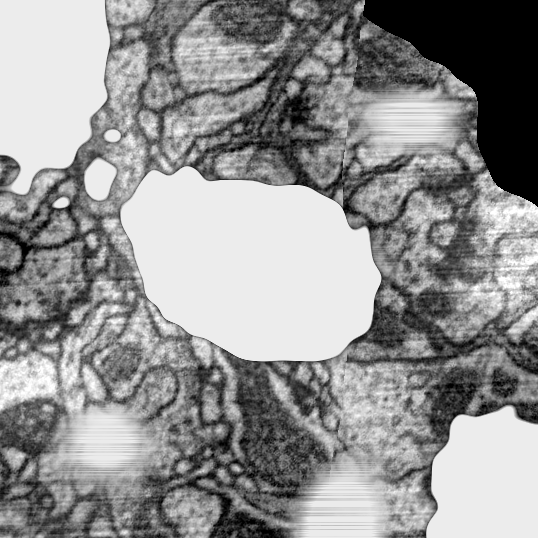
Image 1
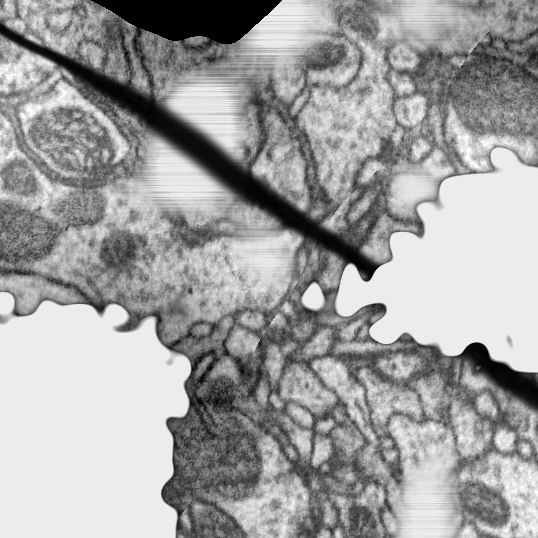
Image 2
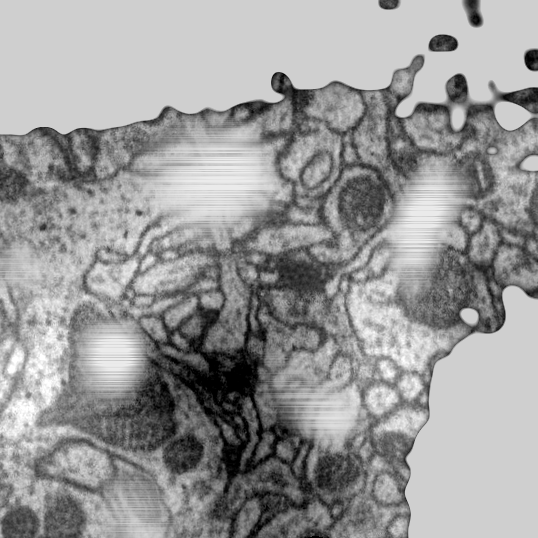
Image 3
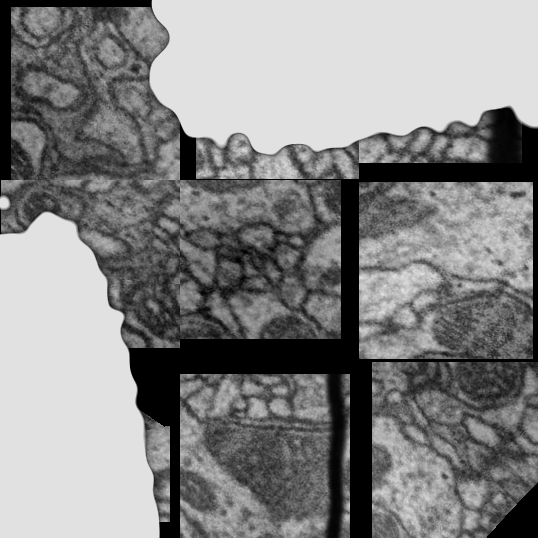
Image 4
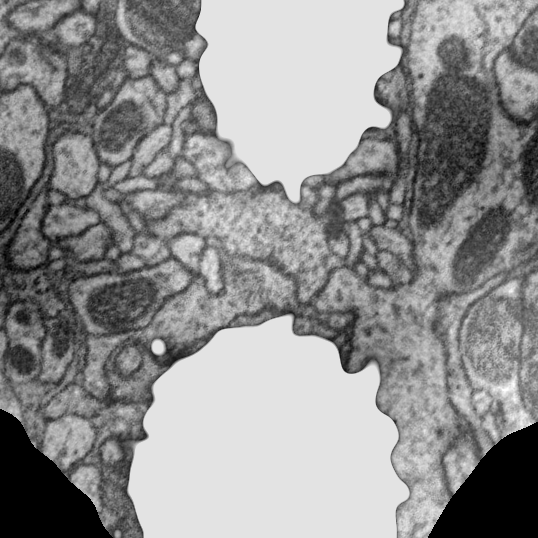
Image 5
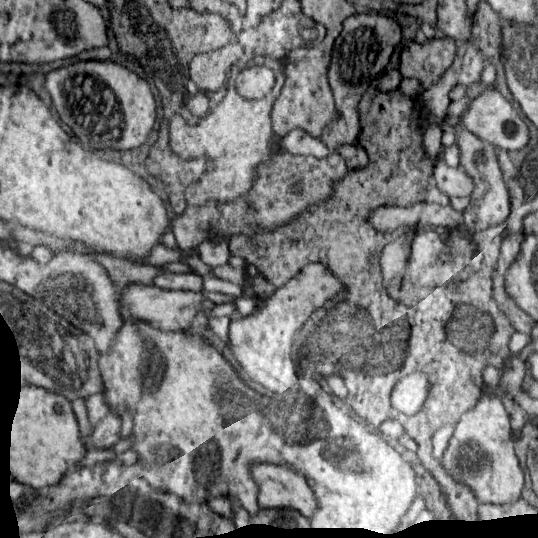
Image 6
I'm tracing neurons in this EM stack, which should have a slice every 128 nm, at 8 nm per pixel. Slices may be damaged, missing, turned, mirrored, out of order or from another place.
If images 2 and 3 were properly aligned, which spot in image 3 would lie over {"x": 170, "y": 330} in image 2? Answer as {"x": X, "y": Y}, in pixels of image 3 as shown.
{"x": 80, "y": 255}

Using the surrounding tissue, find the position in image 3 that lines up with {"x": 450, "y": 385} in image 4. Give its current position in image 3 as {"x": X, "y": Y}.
{"x": 301, "y": 461}

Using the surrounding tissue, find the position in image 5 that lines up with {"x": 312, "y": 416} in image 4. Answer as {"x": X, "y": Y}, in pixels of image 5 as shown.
{"x": 397, "y": 146}

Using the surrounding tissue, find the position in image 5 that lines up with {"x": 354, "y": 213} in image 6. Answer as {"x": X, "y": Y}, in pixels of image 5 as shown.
{"x": 234, "y": 194}

